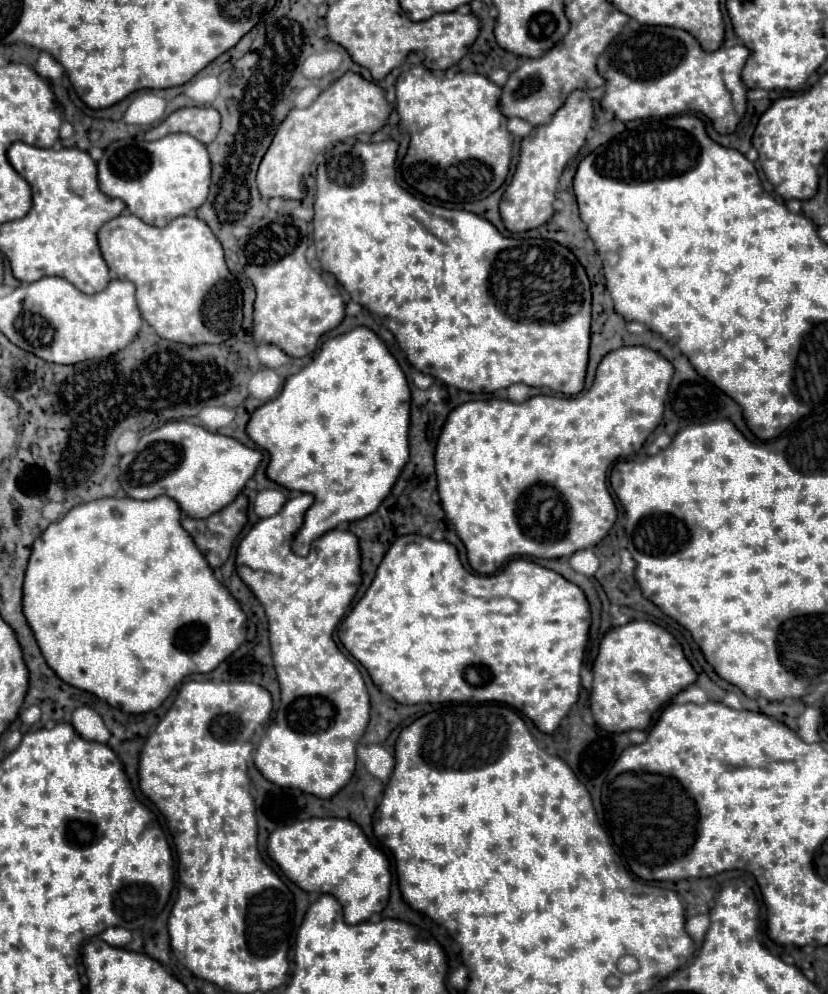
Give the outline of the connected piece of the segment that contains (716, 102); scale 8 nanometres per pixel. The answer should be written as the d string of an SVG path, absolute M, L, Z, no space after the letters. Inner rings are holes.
M628 22L620 36L616 36L616 40L604 50L596 64L600 76L606 80L606 92L600 100L600 106L612 112L622 122L652 116L660 118L702 112L712 122L718 134L730 134L734 132L734 128L746 112L746 86L740 80L740 72L748 56L750 50L742 44L736 44L732 48L718 48L714 52L704 52L686 30L668 26L640 26L636 22Z

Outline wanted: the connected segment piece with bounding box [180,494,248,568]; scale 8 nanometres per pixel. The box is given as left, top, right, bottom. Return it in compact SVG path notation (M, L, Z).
M240 494L232 504L212 514L210 518L204 520L192 520L188 516L180 518L184 530L192 536L194 544L208 560L210 568L218 568L228 560L232 544L246 524L246 510L248 498Z

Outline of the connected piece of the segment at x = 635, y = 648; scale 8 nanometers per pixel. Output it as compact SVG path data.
M634 620L612 628L600 642L592 674L590 710L596 724L606 732L646 730L652 714L696 680L696 672L684 658L680 644L670 632L648 620Z

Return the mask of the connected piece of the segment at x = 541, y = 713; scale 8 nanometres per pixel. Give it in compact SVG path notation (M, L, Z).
M406 534L400 536L384 554L374 580L366 594L356 602L356 606L350 610L350 614L340 622L338 626L338 638L344 644L344 648L368 670L372 676L372 682L388 696L392 696L400 704L420 704L420 702L504 702L516 710L520 710L524 716L528 716L534 726L540 732L554 732L560 724L560 720L568 714L570 706L578 700L580 692L580 666L584 656L584 646L588 640L588 628L590 628L590 610L584 592L562 578L558 572L548 570L544 566L538 566L534 562L528 562L524 558L516 558L504 566L504 570L490 574L490 576L474 576L464 570L460 564L458 552L448 542L438 542L428 536L418 534Z

